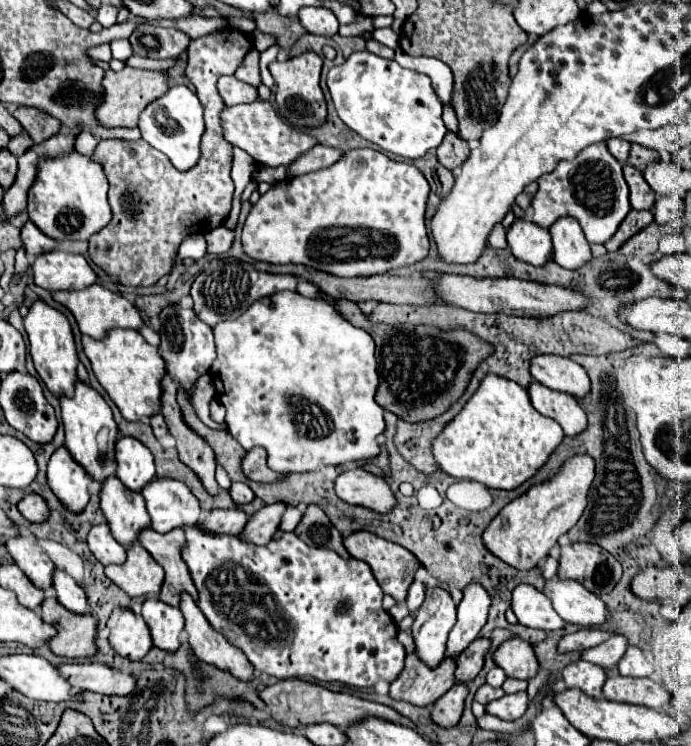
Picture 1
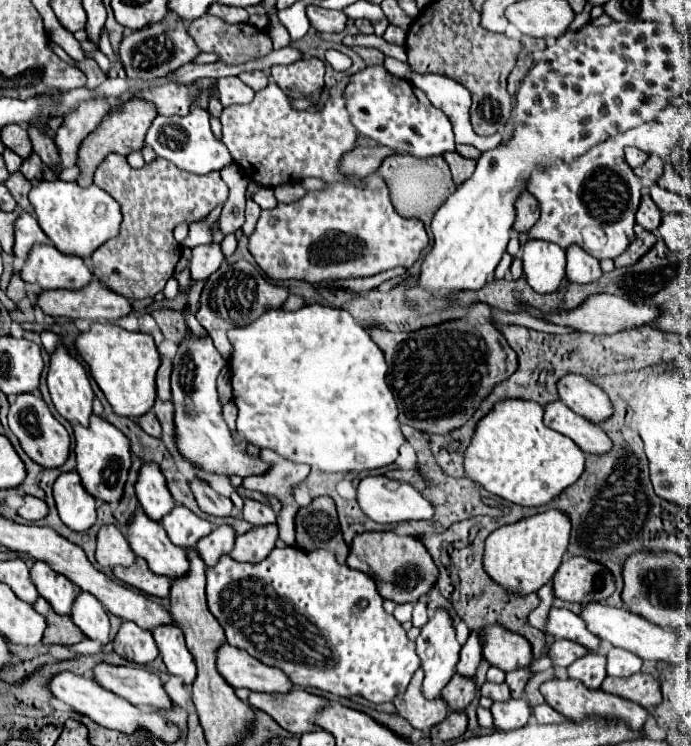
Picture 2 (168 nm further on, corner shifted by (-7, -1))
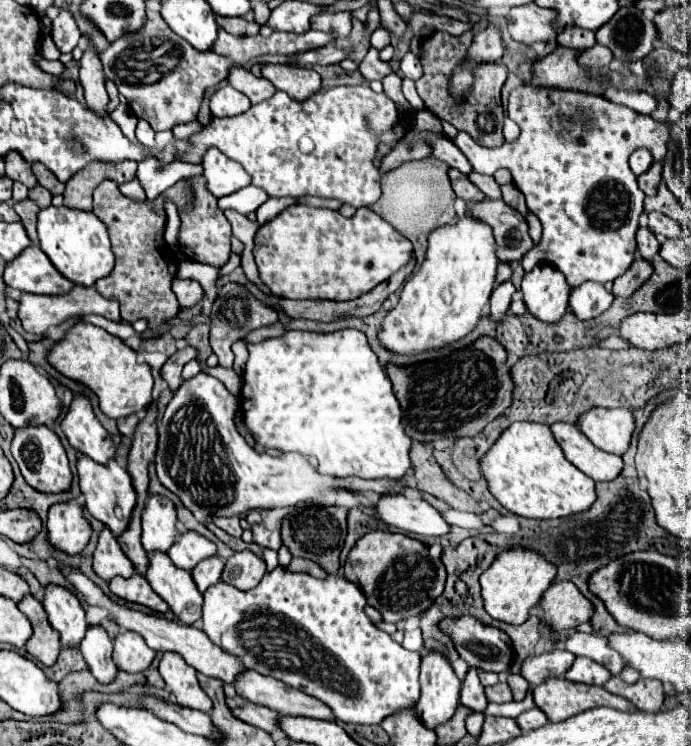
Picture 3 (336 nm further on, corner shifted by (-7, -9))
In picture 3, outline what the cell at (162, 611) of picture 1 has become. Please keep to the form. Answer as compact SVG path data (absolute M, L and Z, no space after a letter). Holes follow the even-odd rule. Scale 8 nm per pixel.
M173 651L163 653L161 663L159 663L159 673L165 679L169 691L177 697L179 705L199 709L199 711L211 709L211 699L199 687L195 669L183 663L183 657L173 655Z

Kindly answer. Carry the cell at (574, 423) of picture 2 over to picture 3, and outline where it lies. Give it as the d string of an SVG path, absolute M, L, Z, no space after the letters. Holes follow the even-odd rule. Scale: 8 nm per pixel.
M553 423L551 433L561 445L565 457L593 481L611 481L621 473L623 459L619 455L599 451L599 447L595 447L577 425Z

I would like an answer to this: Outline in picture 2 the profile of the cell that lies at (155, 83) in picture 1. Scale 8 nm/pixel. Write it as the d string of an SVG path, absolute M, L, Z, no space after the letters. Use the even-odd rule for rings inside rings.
M139 99L125 101L121 111L113 111L103 119L103 123L95 129L95 133L87 135L87 139L81 143L79 153L77 153L77 167L79 167L79 177L75 179L79 187L89 187L93 183L93 173L99 167L99 163L109 155L109 153L119 153L127 157L133 151L139 151L145 145L145 133L151 127L155 119L155 109L151 109L151 103L139 103Z

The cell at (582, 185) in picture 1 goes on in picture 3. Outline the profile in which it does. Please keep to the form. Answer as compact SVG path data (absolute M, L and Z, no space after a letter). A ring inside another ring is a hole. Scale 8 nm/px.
M531 85L511 91L507 115L521 129L519 139L513 143L487 149L463 131L457 131L453 141L479 173L493 175L497 169L507 167L515 187L525 195L527 207L539 217L543 235L541 241L523 255L523 269L531 271L539 263L551 263L563 271L571 287L587 279L597 283L615 281L635 259L635 231L645 199L627 159L639 147L649 147L654 161L662 161L667 155L667 143L671 141L671 123L655 121L651 115L637 113L599 95ZM573 107L589 115L611 115L611 119L593 131L585 131L583 137L577 139L585 143L575 143L563 139L559 129L549 123L551 115L569 115Z

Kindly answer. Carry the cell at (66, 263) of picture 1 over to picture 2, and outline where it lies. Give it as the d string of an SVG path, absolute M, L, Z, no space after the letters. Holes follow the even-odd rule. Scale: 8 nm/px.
M37 243L21 269L21 279L41 289L79 289L91 281L91 271L79 257L63 255L53 245Z

